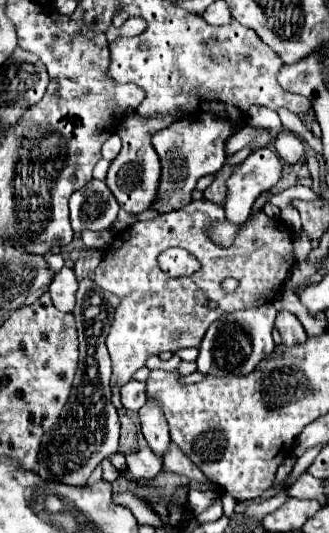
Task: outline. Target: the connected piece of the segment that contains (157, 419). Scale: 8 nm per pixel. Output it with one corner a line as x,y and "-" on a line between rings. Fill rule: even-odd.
149,399
143,405
143,409
139,411
139,419
141,419
141,431
143,431
149,447
155,453
165,455
171,439
169,439
169,427
167,427
161,407
157,407
157,403
153,399

